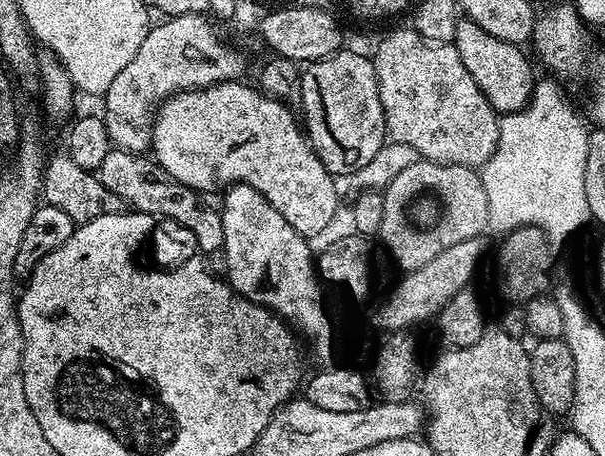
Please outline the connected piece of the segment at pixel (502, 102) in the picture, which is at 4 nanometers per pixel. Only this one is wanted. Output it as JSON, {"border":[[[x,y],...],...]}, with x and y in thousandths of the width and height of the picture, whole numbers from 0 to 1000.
{"border":[[[760,37],[749,101],[762,125],[762,143],[769,143],[782,178],[788,178],[788,195],[802,204],[808,230],[826,254],[858,243],[876,221],[888,164],[878,158],[878,138],[860,96],[828,90],[815,81],[815,72],[802,72],[802,64],[795,64],[795,55],[788,55],[782,44]]]}

